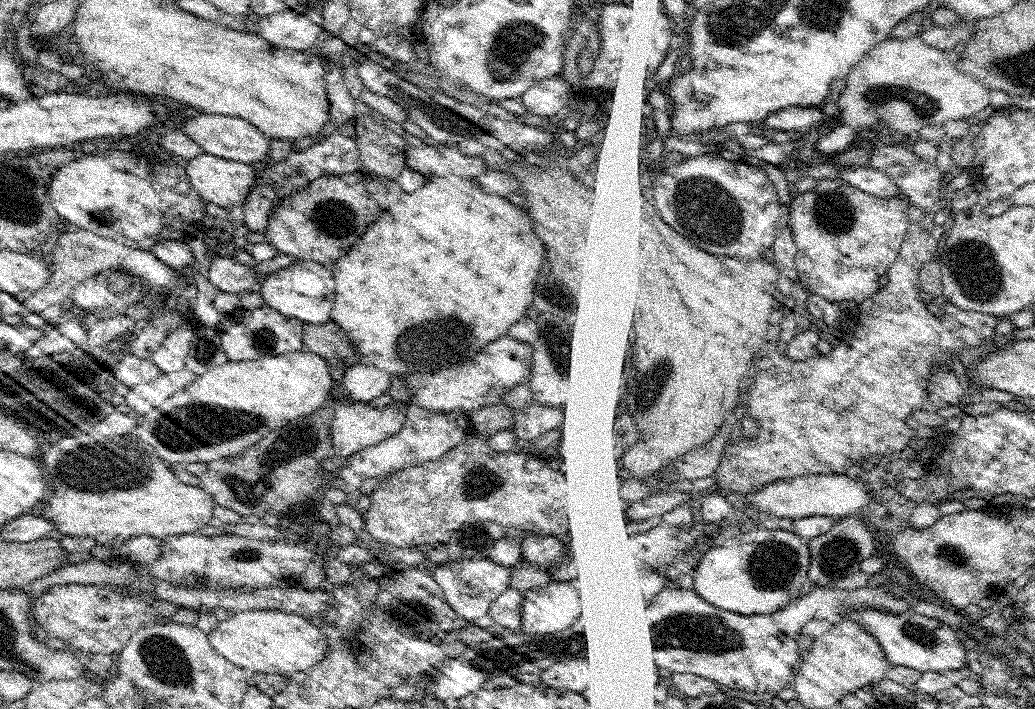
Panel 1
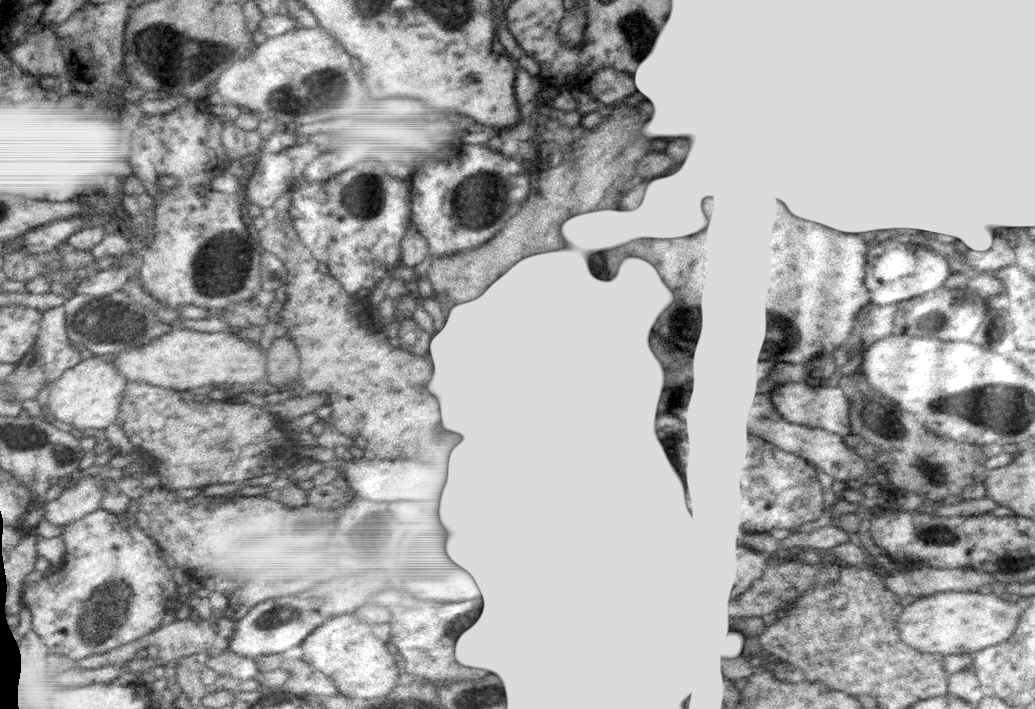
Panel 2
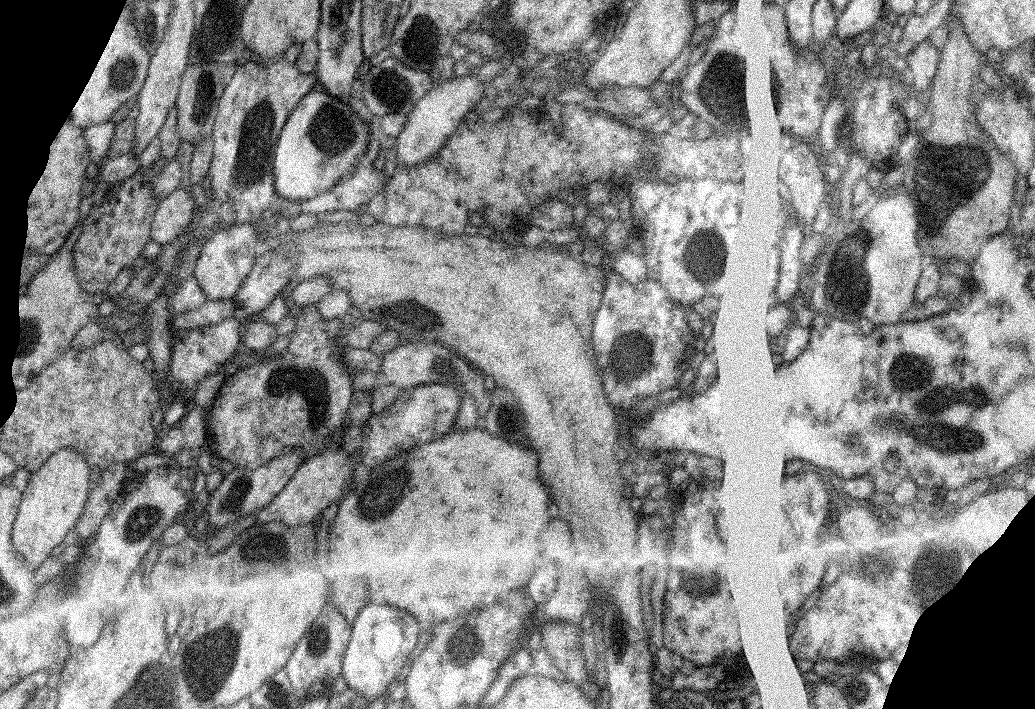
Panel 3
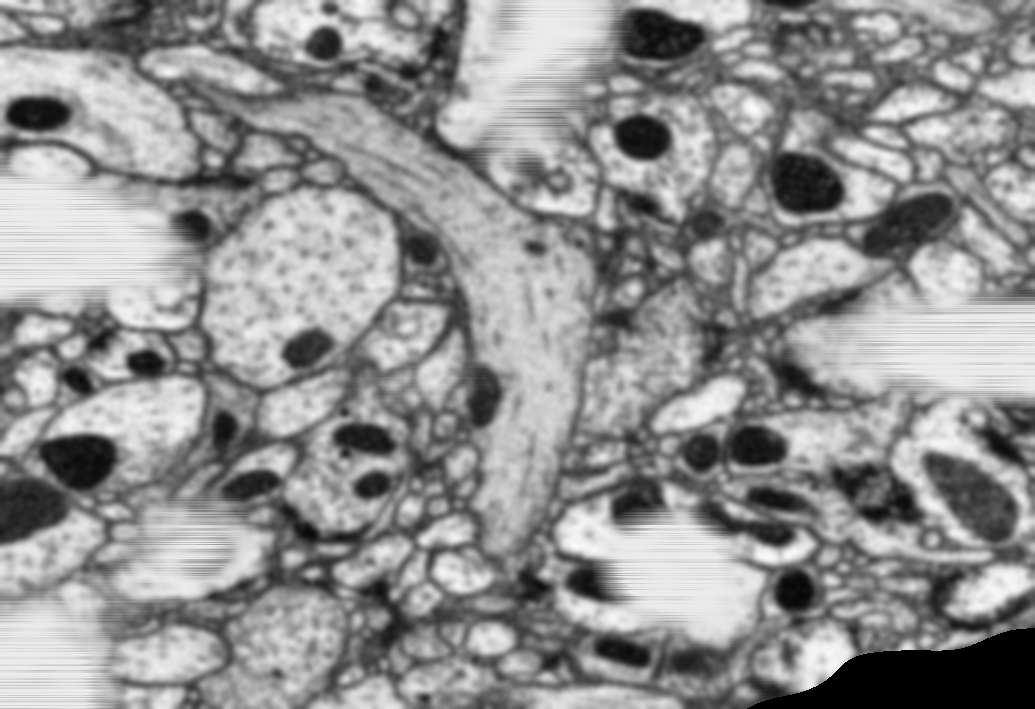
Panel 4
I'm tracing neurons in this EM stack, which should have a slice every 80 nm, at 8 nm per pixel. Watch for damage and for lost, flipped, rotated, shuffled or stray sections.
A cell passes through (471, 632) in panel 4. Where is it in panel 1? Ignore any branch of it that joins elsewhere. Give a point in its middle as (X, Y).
(574, 676)

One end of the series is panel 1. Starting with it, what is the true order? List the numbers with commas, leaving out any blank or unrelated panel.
1, 2, 3, 4

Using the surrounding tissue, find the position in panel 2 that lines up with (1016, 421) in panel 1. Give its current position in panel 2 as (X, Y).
(205, 410)

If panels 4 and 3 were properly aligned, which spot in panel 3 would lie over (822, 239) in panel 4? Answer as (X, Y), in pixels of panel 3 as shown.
(676, 52)

